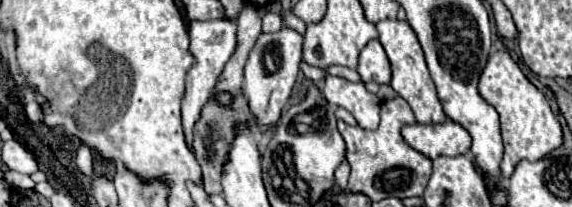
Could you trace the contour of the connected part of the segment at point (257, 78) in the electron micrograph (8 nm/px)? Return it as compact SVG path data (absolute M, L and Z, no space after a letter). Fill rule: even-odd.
M282 27L276 33L262 33L256 45L252 47L244 67L242 91L248 99L250 113L254 115L254 121L262 133L274 127L274 123L280 119L280 113L288 103L288 97L296 83L300 57L302 57L302 35L290 27Z

